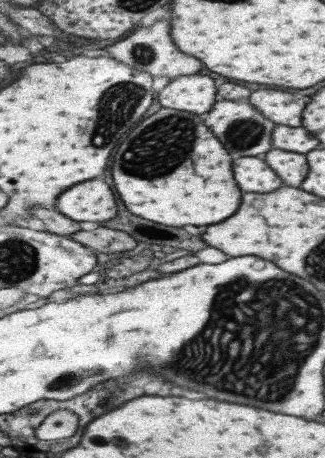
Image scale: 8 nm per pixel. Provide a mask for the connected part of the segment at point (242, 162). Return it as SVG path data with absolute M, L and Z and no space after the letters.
M259 157L237 159L235 177L247 193L271 193L283 185L283 179Z

